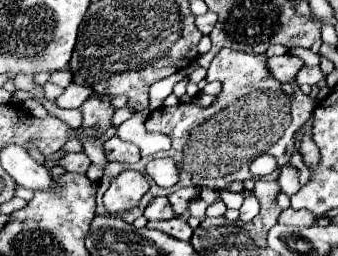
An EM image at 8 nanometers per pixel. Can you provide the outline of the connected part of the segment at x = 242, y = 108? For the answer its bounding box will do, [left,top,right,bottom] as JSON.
[121,49,313,223]

